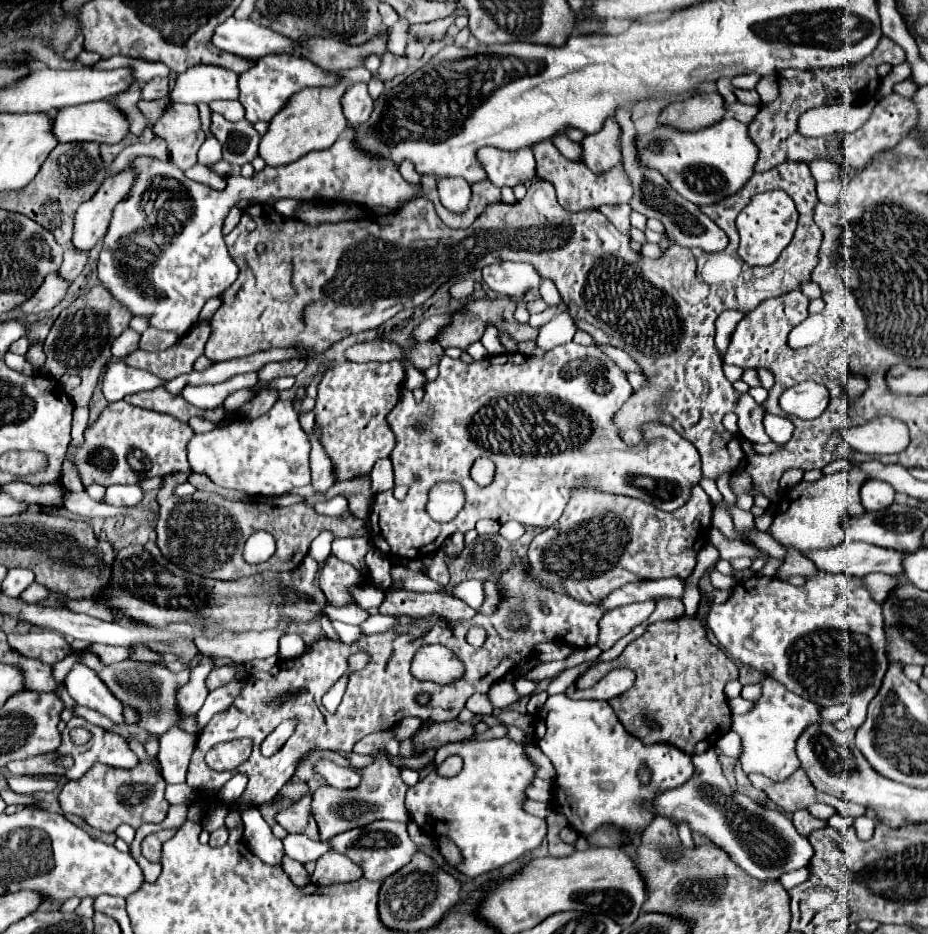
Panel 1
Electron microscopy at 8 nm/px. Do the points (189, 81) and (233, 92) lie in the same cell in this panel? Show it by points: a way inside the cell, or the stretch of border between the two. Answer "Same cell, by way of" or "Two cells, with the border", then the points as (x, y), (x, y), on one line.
Same cell, by way of (211, 90)

